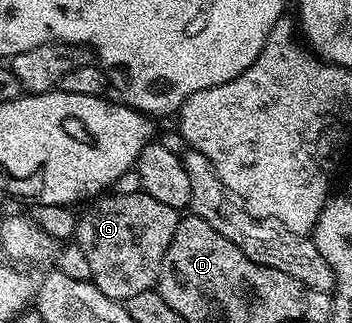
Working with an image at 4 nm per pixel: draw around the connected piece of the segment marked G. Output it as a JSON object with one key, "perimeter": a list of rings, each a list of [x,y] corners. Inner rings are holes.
{"perimeter":[[[141,191],[132,195],[111,192],[91,200],[86,207],[77,218],[72,241],[88,259],[88,271],[94,286],[104,291],[108,299],[123,303],[132,299],[132,295],[154,289],[168,243],[176,233],[179,210]]]}

